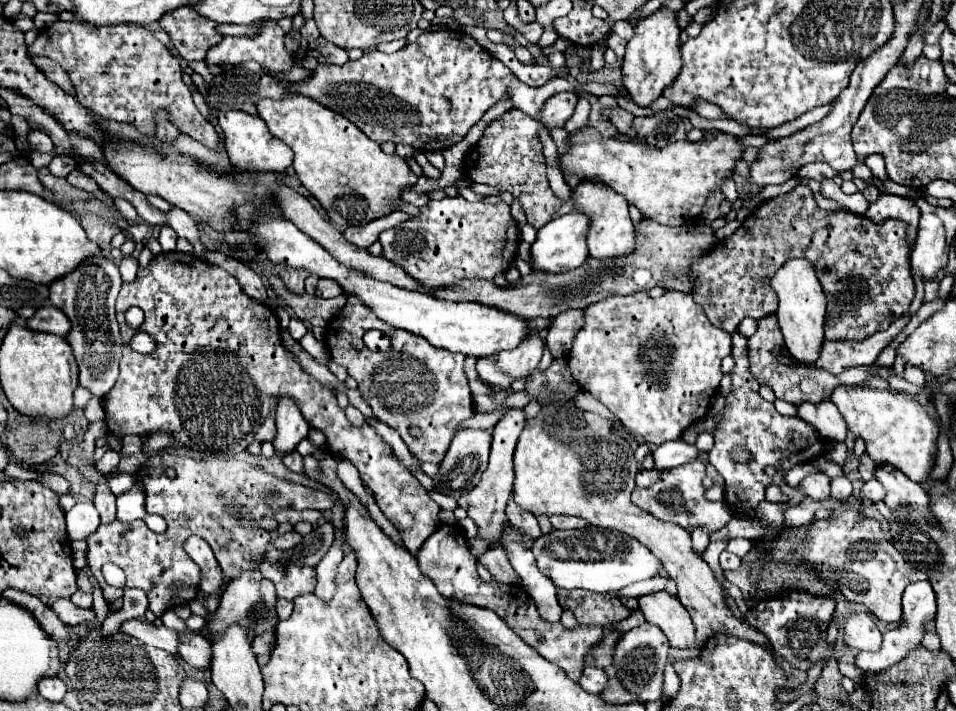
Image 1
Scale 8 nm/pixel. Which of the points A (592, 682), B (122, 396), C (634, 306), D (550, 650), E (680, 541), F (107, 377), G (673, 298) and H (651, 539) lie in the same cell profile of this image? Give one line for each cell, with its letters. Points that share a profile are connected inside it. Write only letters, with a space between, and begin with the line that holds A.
A
B
C G
D
E H
F

